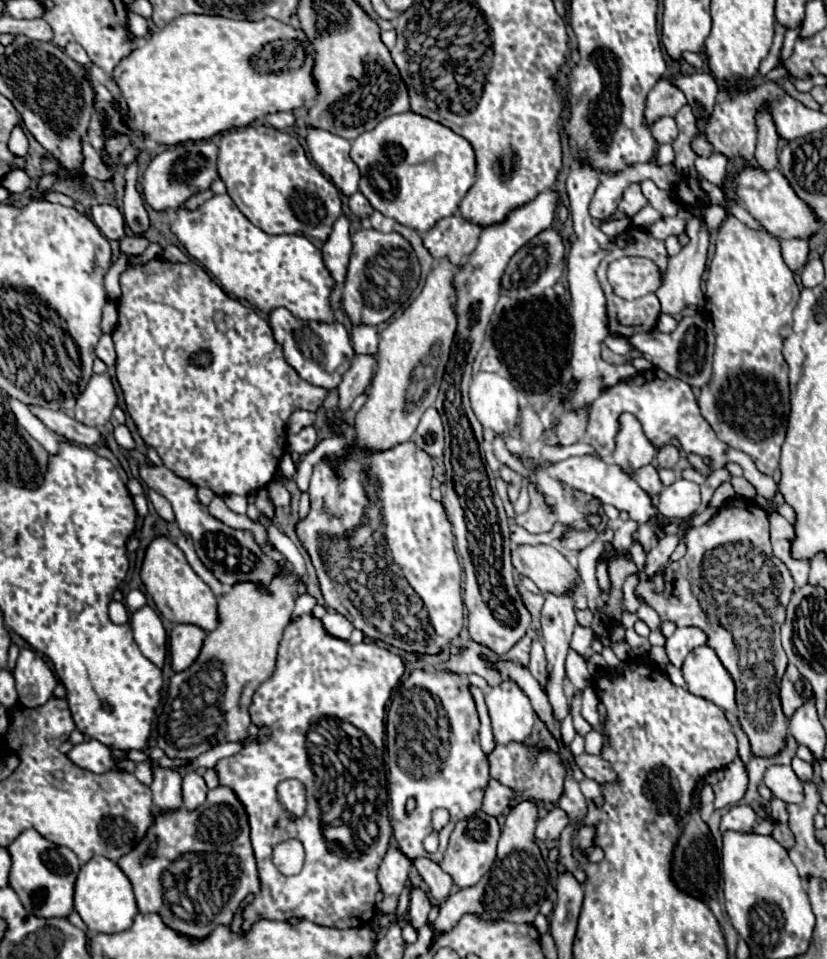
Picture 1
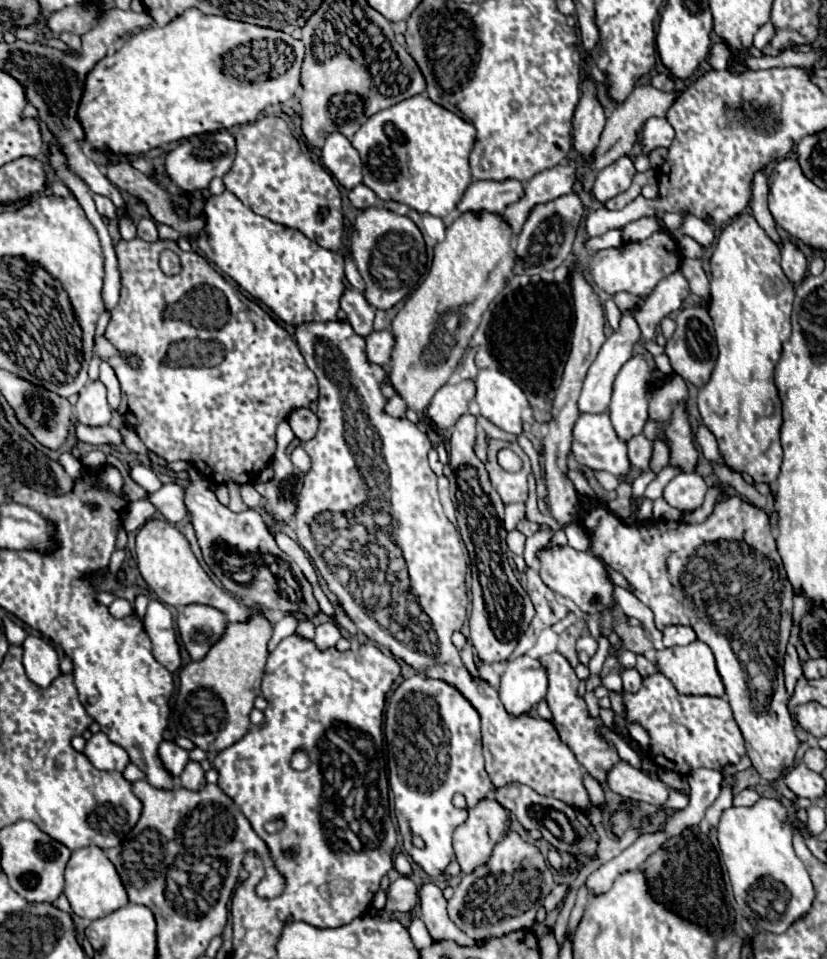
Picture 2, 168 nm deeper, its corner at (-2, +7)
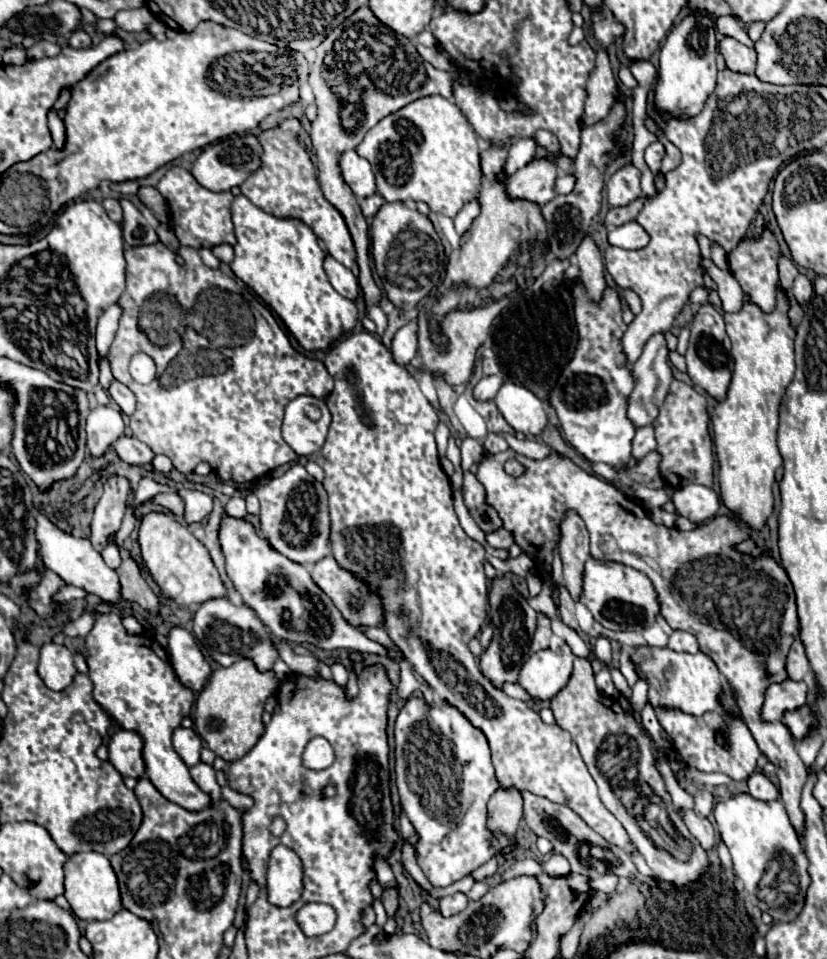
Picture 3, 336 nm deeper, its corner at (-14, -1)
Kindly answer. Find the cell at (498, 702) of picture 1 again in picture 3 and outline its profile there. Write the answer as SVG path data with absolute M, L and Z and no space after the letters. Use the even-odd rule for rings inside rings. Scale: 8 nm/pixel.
M564 644L560 654L550 648L538 650L522 664L518 684L534 698L550 700L568 684L574 658L568 644Z

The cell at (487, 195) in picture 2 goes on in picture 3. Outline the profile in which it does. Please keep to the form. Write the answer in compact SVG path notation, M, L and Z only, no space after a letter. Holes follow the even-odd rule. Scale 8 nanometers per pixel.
M534 158L508 178L506 188L514 198L534 200L538 206L544 206L556 196L556 178L558 168L554 158Z

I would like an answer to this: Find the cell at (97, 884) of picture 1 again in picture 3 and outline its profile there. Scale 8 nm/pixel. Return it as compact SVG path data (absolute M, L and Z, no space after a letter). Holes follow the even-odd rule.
M78 852L64 862L64 896L66 896L74 916L82 918L82 920L108 920L110 916L114 916L114 912L122 910L118 880L114 876L114 870L110 868L110 860L98 852Z

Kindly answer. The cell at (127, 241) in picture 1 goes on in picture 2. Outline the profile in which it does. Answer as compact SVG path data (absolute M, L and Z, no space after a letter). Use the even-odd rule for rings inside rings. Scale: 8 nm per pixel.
M140 220L138 222L138 238L146 242L156 242L158 240L158 230L154 220Z

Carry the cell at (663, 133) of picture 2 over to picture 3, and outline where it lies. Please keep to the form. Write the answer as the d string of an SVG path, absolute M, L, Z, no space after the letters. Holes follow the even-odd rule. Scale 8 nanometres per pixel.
M654 142L646 148L646 154L644 154L644 160L648 164L648 168L652 170L652 174L658 174L660 172L660 162L662 162L662 156L664 156L664 146L660 142Z

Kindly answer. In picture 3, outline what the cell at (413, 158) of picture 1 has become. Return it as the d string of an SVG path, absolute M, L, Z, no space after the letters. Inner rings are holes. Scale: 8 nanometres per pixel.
M424 96L388 114L374 128L368 130L364 140L356 146L356 152L372 164L378 194L382 194L388 202L426 202L430 210L454 218L464 204L478 196L482 180L478 136L468 118L460 112L460 108L444 96Z

